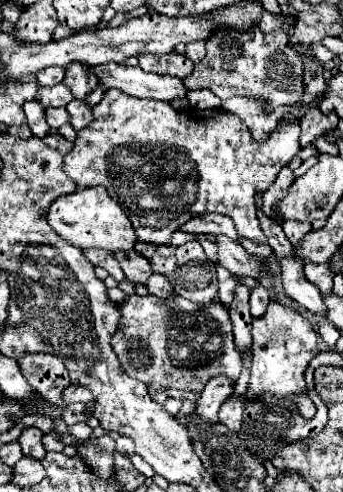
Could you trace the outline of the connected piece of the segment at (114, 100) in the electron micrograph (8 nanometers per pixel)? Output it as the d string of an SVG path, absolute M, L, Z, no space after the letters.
M107 89L103 93L103 99L99 105L93 109L93 123L85 127L83 131L77 133L77 139L73 143L73 149L65 155L65 165L63 171L77 183L79 189L87 189L91 181L91 171L93 171L93 185L107 185L105 183L105 169L109 169L109 159L117 147L143 147L143 145L171 145L171 149L177 151L177 179L181 185L191 185L189 189L179 189L175 193L175 205L173 213L167 213L167 217L157 217L157 215L139 215L135 233L139 241L147 243L169 243L171 233L179 229L181 223L193 219L195 215L201 213L219 213L227 215L235 221L235 229L239 237L257 241L257 243L267 243L267 237L261 233L259 217L257 217L257 205L255 197L259 193L265 193L273 181L277 179L279 171L287 167L287 163L299 153L299 119L295 121L281 121L281 127L273 131L269 141L255 141L247 129L247 125L233 113L225 109L211 109L211 111L175 111L167 101L155 101L155 99L139 99L125 95L119 89Z

